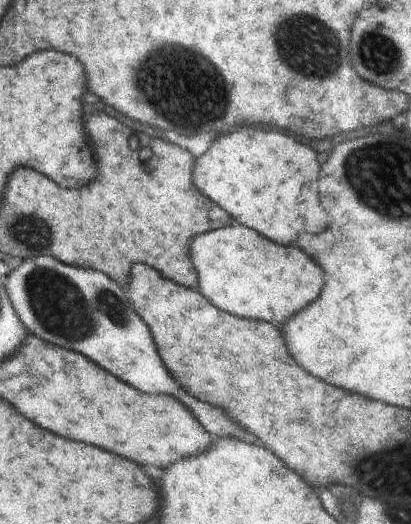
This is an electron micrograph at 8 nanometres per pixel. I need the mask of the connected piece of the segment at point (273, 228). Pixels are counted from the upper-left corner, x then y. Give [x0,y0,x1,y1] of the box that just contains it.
[194,127,332,245]

